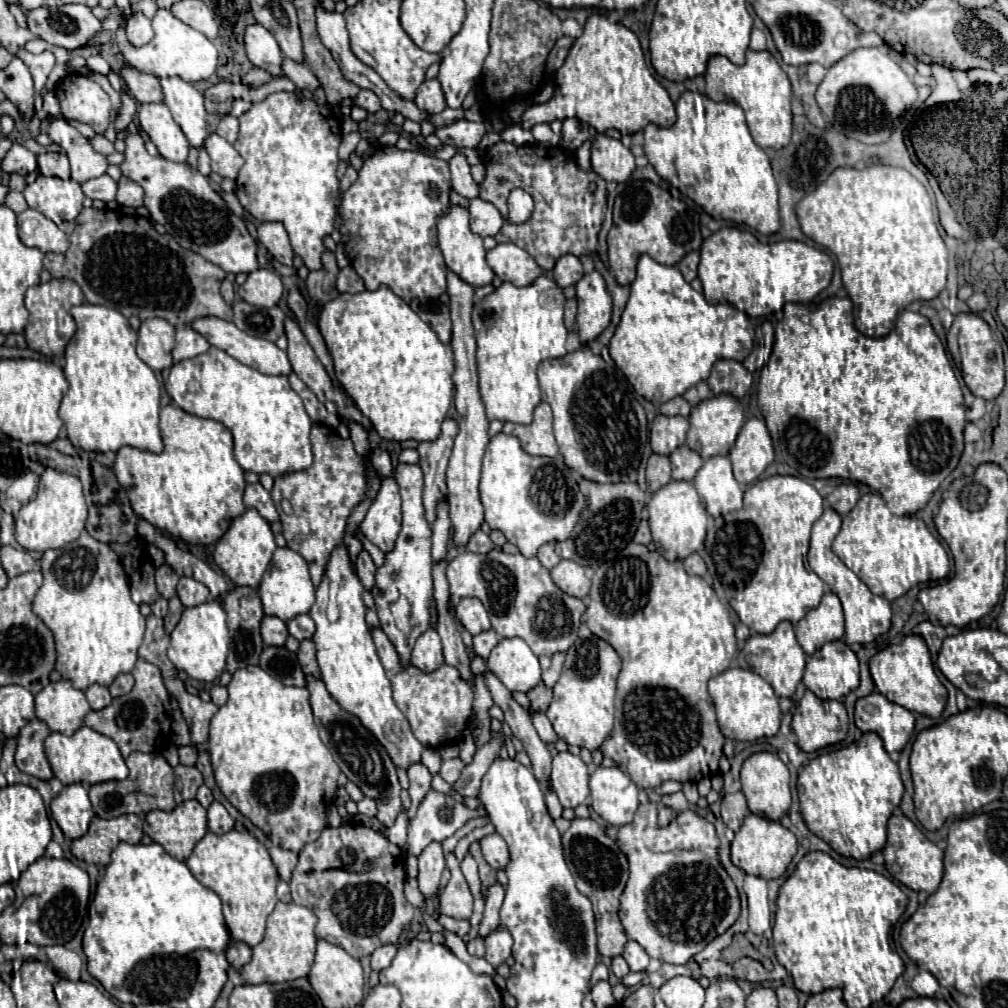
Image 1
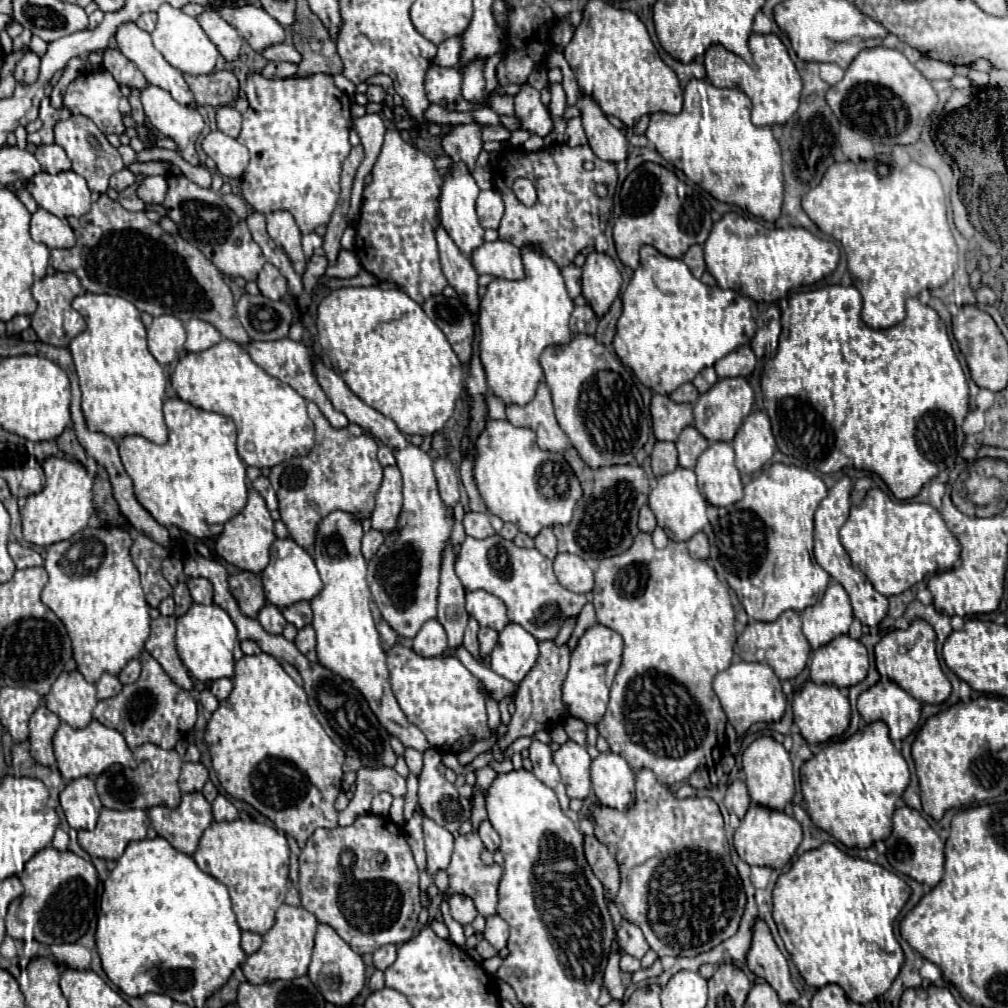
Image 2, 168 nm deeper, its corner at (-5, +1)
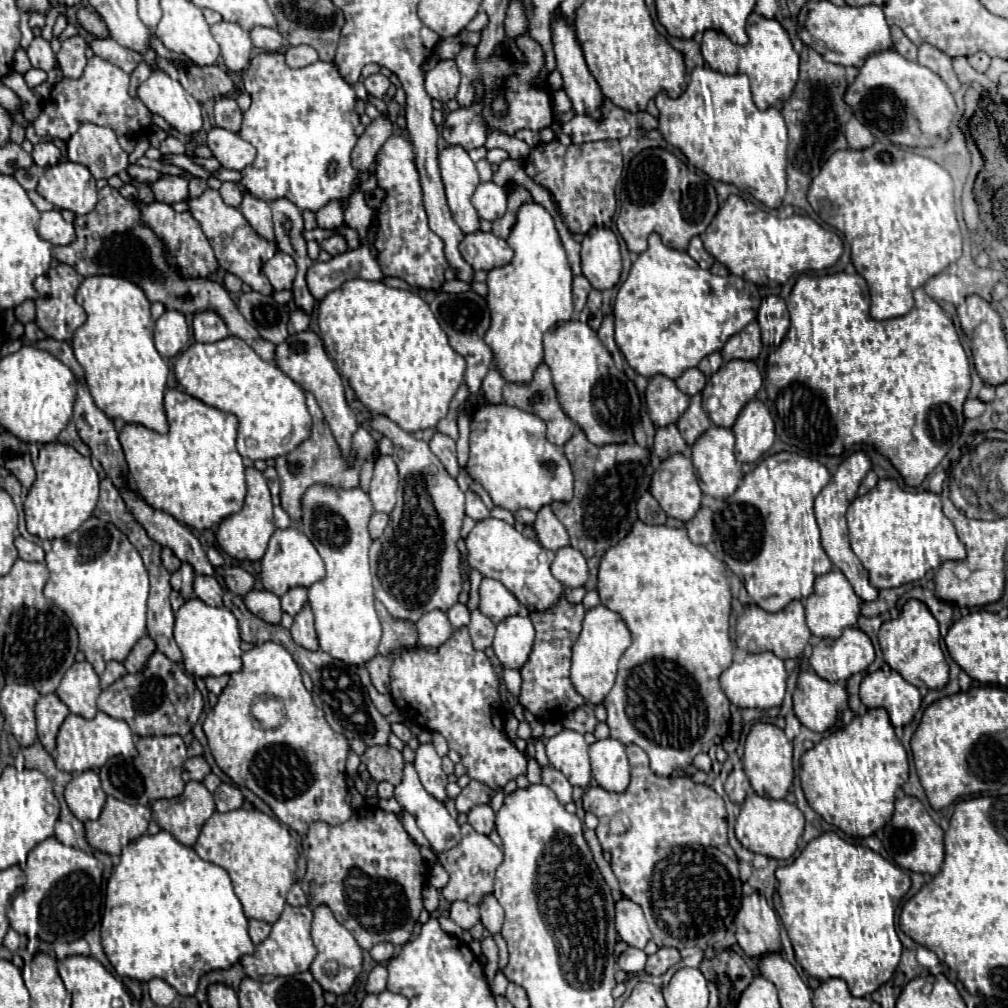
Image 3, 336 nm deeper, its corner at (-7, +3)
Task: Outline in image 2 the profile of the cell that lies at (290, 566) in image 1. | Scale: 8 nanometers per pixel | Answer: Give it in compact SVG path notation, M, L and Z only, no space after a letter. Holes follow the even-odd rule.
M291 537L275 539L275 543L271 545L269 565L261 573L261 581L263 581L263 589L267 593L265 597L269 599L269 603L273 603L279 609L293 605L297 601L309 601L323 587L323 581L319 577L319 571L315 567L313 557L301 545L297 545Z

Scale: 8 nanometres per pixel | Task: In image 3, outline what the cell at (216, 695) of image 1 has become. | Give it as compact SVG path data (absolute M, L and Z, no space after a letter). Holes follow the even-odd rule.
M221 675L221 677L207 677L207 679L205 679L205 685L207 685L207 689L209 689L211 693L221 695L221 691L223 691L225 685L227 685L227 681L229 681L227 675Z

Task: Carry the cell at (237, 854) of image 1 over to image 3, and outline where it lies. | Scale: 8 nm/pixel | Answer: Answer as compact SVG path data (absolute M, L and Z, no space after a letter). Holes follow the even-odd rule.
M235 809L229 813L215 811L203 825L193 849L203 861L215 863L229 873L235 895L239 897L249 919L257 919L269 925L279 919L287 891L295 883L297 869L295 839L285 825L257 809Z

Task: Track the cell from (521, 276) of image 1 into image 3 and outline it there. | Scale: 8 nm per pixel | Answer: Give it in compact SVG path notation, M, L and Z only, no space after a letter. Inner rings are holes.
M471 233L465 235L465 239L459 245L463 259L475 269L491 271L503 265L509 265L513 259L513 249L507 245L505 239L495 237L493 233Z

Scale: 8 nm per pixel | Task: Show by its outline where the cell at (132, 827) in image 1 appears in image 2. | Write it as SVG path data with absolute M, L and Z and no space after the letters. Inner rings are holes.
M103 809L93 831L79 831L79 845L101 859L119 859L131 841L145 839L149 827L147 811L143 809Z

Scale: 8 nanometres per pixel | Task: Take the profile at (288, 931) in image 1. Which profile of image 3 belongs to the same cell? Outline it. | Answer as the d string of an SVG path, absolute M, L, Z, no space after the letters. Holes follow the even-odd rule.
M285 905L281 917L273 923L269 937L255 947L253 955L243 957L241 965L246 976L251 977L253 981L267 983L279 975L285 977L285 975L297 975L297 973L307 971L315 955L317 955L317 949L311 941L311 909L307 905L303 907Z

